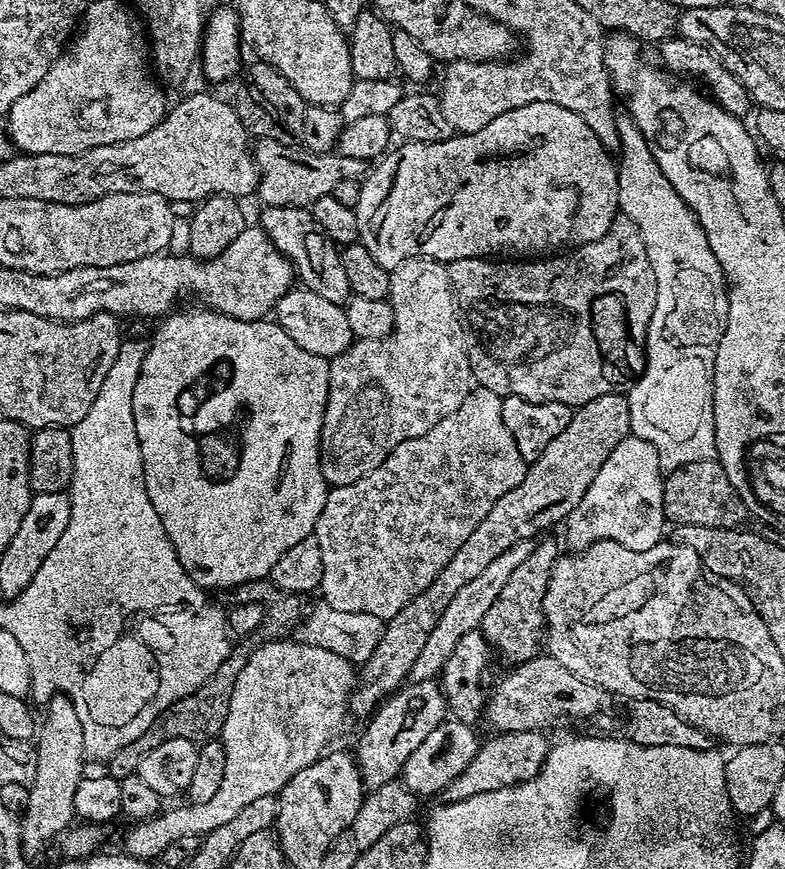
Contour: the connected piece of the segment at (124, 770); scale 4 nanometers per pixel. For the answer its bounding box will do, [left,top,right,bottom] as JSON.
[106,651,246,781]

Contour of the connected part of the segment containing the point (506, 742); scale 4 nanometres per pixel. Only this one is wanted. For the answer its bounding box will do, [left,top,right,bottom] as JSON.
[443,730,550,804]

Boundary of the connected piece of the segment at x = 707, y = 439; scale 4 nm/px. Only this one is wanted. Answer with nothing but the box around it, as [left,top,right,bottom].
[618,122,728,469]

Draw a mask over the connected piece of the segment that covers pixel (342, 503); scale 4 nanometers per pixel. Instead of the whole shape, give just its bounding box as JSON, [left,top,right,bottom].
[314,386,528,618]

